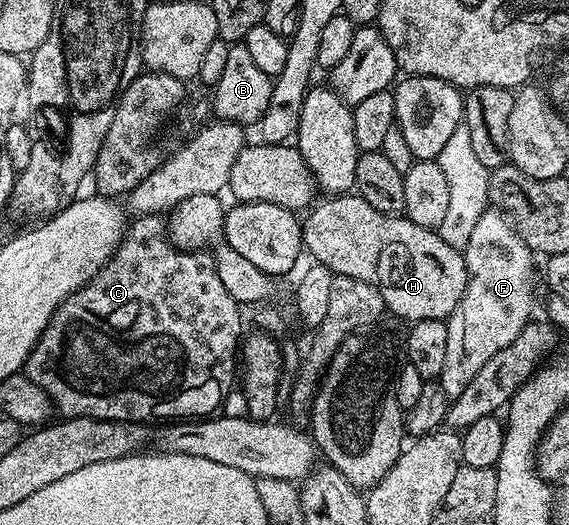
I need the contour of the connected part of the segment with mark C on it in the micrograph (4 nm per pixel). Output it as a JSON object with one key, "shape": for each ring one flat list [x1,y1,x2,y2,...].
{"shape":[[163,215,136,216,127,225,124,239,111,260,105,264,90,283,84,284,77,292,72,292,58,306,58,310,50,318,46,330,38,338,34,350,28,355,26,375,33,380,52,400,52,407,61,417,71,418,85,416,95,420,138,420,152,422,155,416,172,416,168,418,208,418,217,411,216,408,224,400,228,387,232,384,232,375,238,372,238,349,242,344,240,332,241,305,230,298,226,286,222,286,222,278,218,278,216,258,211,251,184,252,168,241,168,230]]}

